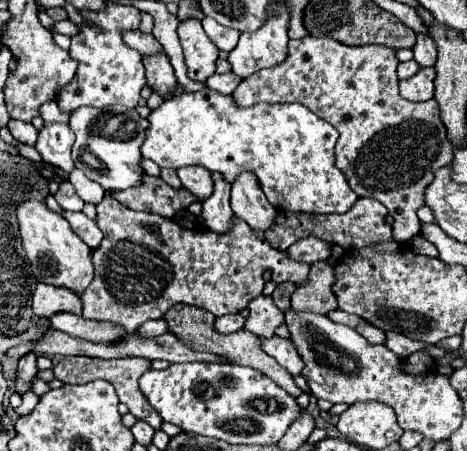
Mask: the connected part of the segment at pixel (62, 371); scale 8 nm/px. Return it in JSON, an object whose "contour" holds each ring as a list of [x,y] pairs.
{"contour":[[[64,357],[56,363],[54,367],[54,377],[60,379],[62,383],[88,383],[94,379],[106,379],[114,385],[120,403],[126,403],[130,413],[136,419],[148,421],[155,430],[160,430],[163,423],[158,412],[144,399],[144,395],[140,395],[138,377],[150,369],[150,361],[148,359],[140,359],[140,357],[126,357],[126,359],[92,359],[92,357]]]}

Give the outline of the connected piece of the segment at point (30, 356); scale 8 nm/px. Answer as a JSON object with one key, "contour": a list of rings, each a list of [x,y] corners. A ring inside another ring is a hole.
{"contour":[[[26,353],[20,359],[18,365],[18,375],[16,375],[16,391],[24,393],[30,389],[30,381],[36,377],[38,367],[36,367],[36,353]]]}

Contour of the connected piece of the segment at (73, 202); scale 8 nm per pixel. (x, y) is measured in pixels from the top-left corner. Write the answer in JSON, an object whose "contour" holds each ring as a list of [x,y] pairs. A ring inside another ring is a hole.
{"contour":[[[68,181],[60,185],[60,189],[56,191],[54,197],[56,197],[56,201],[60,203],[60,207],[64,211],[82,211],[82,207],[84,207],[84,201],[76,195],[74,187]]]}

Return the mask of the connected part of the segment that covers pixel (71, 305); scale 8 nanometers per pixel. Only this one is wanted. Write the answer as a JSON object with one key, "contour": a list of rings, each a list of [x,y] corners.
{"contour":[[[38,283],[32,297],[32,309],[40,317],[50,317],[58,311],[82,315],[82,301],[80,295],[68,291],[66,287],[52,287],[48,283]]]}

